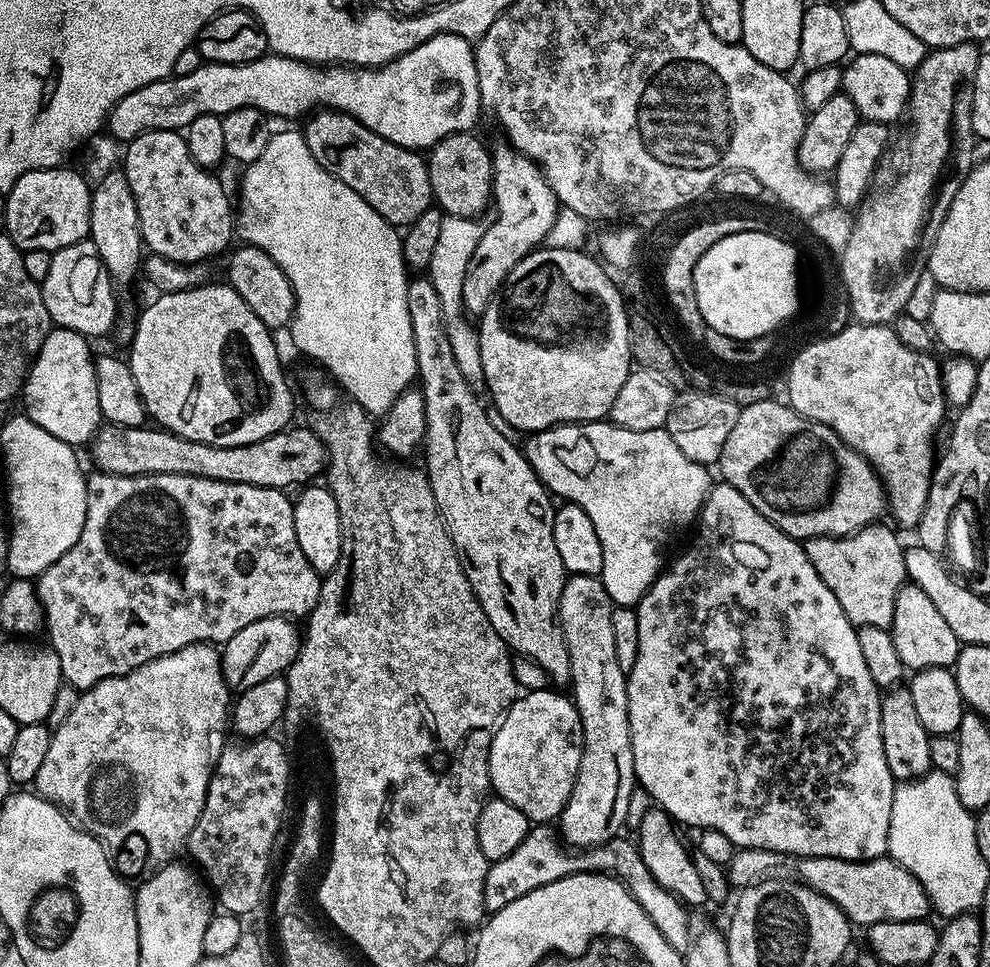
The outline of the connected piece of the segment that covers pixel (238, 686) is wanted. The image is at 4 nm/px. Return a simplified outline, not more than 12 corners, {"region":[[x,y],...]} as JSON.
{"region":[[287,616],[258,618],[223,644],[233,693],[287,673],[301,629]]}

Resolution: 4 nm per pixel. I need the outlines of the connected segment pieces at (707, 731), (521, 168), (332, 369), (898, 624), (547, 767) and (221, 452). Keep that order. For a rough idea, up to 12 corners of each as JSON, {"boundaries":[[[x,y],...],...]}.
{"boundaries":[[[709,487],[635,605],[637,785],[870,860],[898,781],[856,625]],[[507,142],[491,149],[496,217],[460,302],[472,318],[547,241],[558,201]],[[273,131],[238,236],[290,333],[383,417],[417,379],[401,233]],[[905,582],[890,631],[908,670],[952,668],[962,647]],[[524,692],[488,755],[490,788],[533,825],[559,817],[584,735],[575,703]],[[159,426],[92,437],[111,476],[186,474],[292,490],[325,471],[311,427],[210,446]]]}

